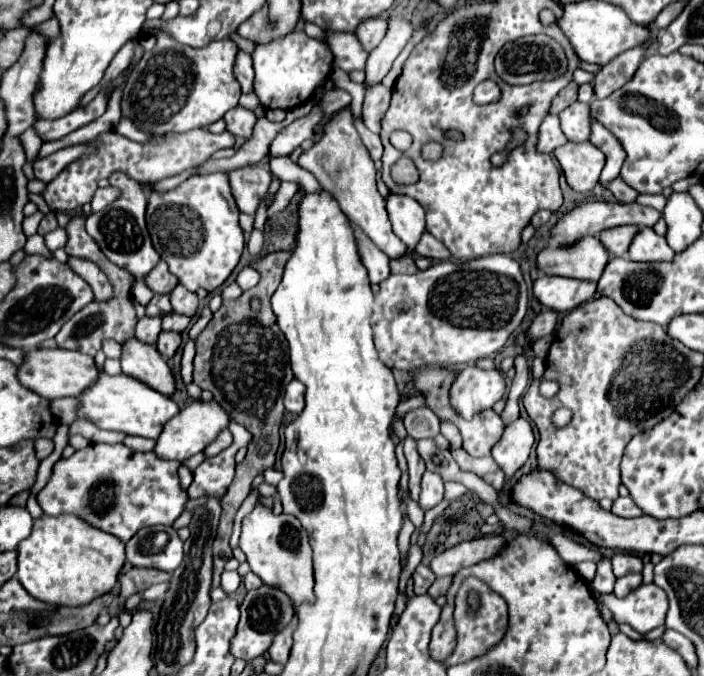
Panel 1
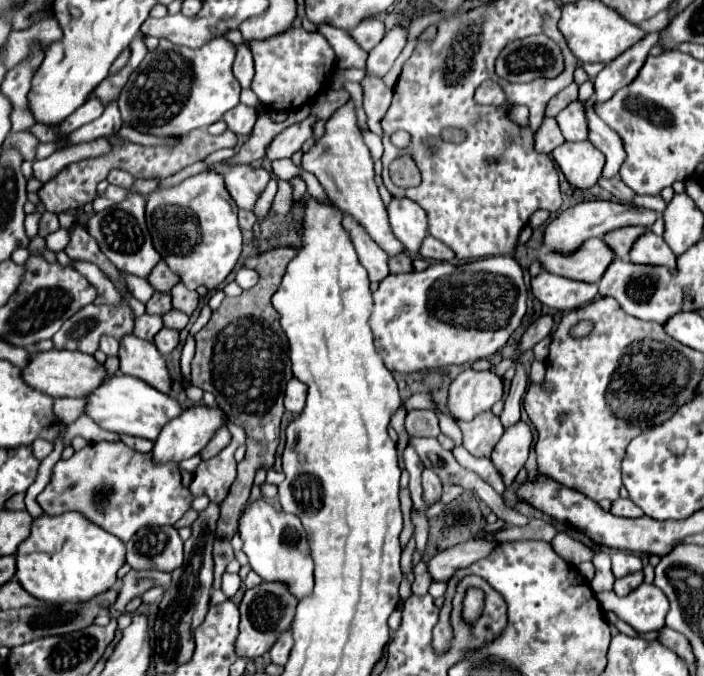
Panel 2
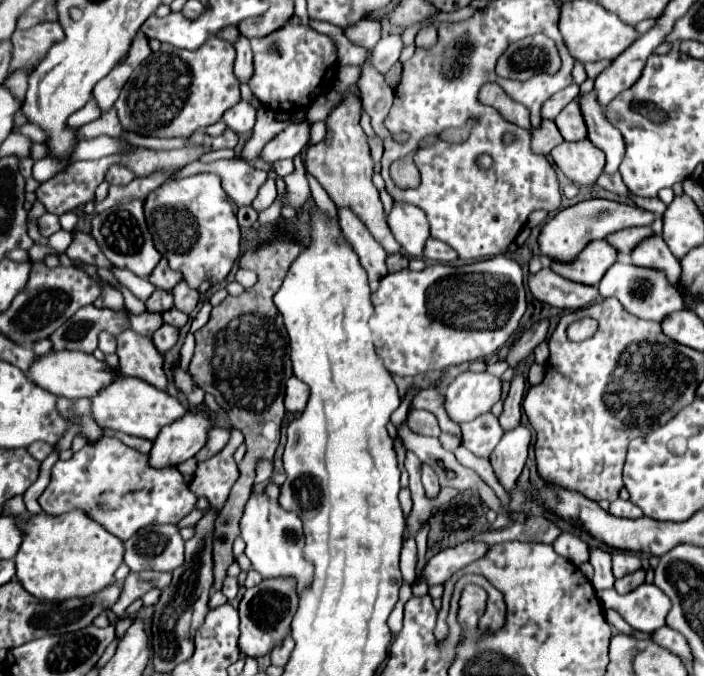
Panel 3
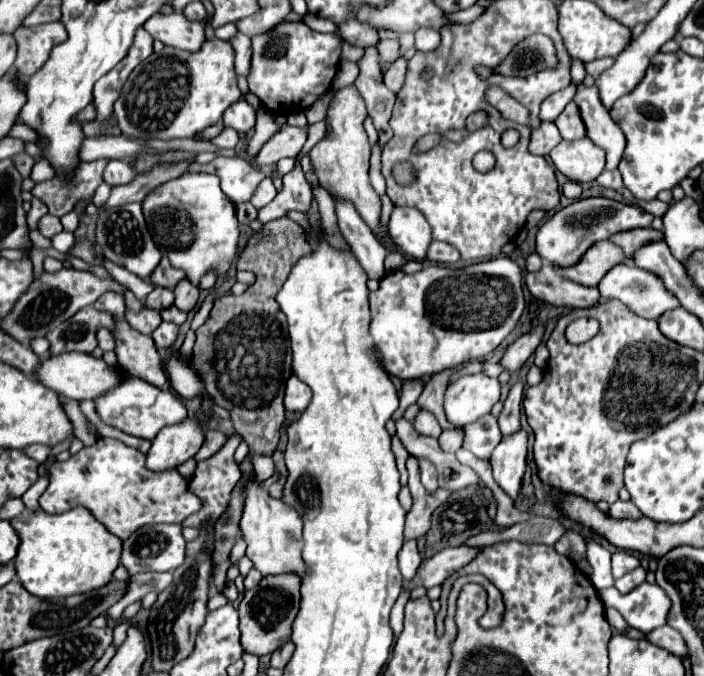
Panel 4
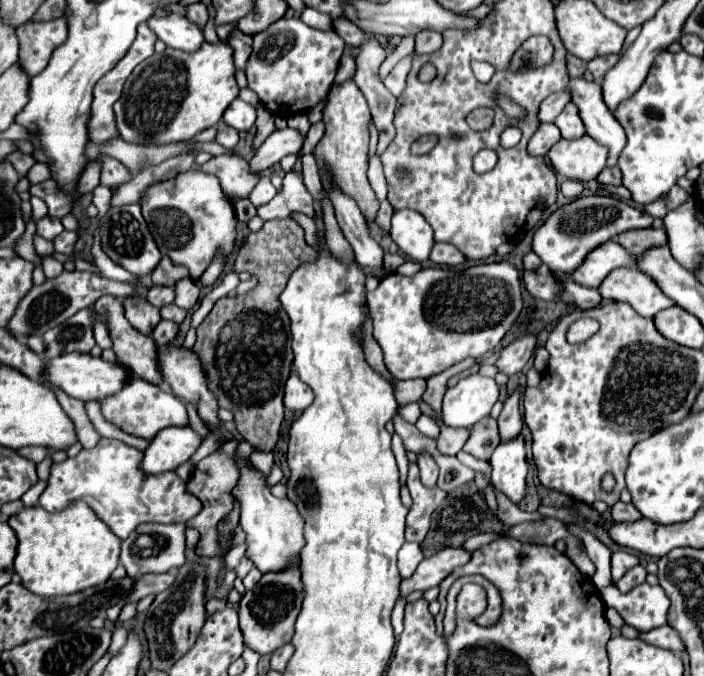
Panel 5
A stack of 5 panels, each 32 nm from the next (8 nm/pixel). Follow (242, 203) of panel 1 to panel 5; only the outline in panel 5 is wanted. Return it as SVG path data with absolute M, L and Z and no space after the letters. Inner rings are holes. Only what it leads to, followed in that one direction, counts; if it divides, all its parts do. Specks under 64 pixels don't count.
M214 156L202 164L202 170L214 174L228 196L246 198L256 186L256 178L250 174L248 162L240 156Z

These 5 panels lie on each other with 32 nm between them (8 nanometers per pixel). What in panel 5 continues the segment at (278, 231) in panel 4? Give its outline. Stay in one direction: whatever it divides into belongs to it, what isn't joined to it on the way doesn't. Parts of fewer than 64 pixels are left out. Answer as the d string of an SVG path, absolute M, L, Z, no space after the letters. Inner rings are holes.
M276 218L276 220L264 222L262 230L252 232L248 236L246 246L240 248L236 262L234 262L236 272L256 274L258 286L238 298L220 298L214 304L212 312L204 318L204 322L196 330L198 340L196 340L194 350L200 356L206 372L208 372L208 384L210 384L212 392L216 392L222 408L228 408L230 412L234 412L236 428L244 436L244 440L248 440L250 444L254 444L258 450L264 450L264 452L272 450L278 440L278 430L284 420L284 404L282 404L284 384L288 380L292 360L294 360L288 314L282 312L282 304L280 304L278 296L282 294L284 286L288 284L288 278L292 276L292 272L300 264L310 262L310 260L316 260L316 250L306 244L304 230L296 220Z

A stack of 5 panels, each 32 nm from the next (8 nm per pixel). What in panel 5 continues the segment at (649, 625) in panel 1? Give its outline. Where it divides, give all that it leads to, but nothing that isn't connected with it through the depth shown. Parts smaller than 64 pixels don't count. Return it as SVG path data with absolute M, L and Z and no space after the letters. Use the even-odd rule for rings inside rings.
M644 582L626 594L614 586L608 586L600 590L600 596L606 606L618 610L624 622L634 626L638 632L648 632L666 624L670 600L660 586L650 586Z

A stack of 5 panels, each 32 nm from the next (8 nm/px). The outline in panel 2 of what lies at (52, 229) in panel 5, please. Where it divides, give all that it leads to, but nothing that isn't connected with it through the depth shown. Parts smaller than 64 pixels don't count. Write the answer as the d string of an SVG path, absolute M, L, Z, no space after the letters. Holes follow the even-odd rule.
M44 212L42 214L42 218L40 218L40 236L42 238L46 238L48 234L52 234L52 232L56 232L60 228L60 224L58 224L58 216L56 214L52 214L52 212Z

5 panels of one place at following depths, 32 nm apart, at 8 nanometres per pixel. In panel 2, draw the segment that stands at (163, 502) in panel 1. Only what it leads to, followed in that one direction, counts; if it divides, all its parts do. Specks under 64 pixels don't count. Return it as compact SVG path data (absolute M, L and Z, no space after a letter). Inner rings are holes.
M96 442L78 450L68 460L58 460L52 480L38 496L50 516L82 512L90 522L128 542L140 528L176 524L190 508L194 496L182 484L178 464L152 464L152 454L128 448L124 442Z

